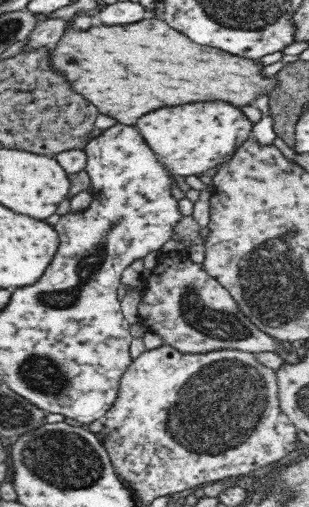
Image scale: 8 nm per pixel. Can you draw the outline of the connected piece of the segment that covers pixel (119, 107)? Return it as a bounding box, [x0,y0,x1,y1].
[50,17,277,126]

